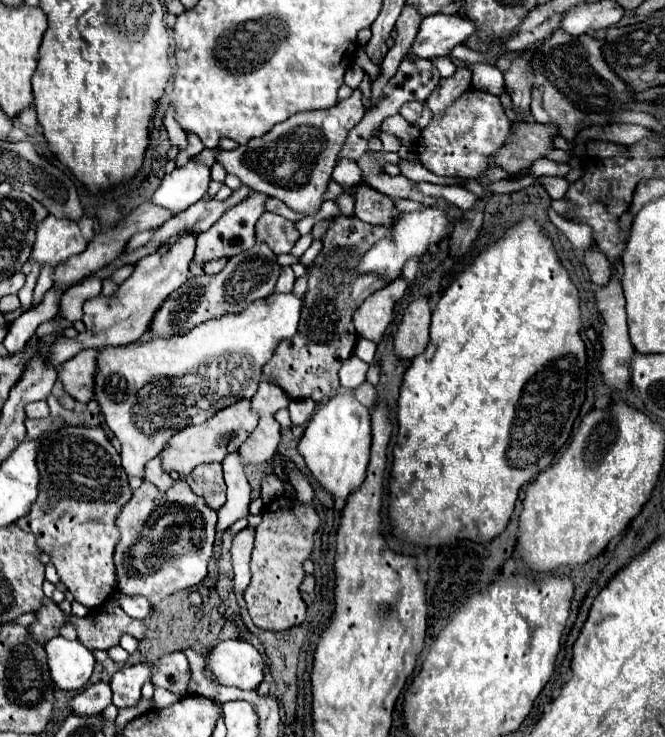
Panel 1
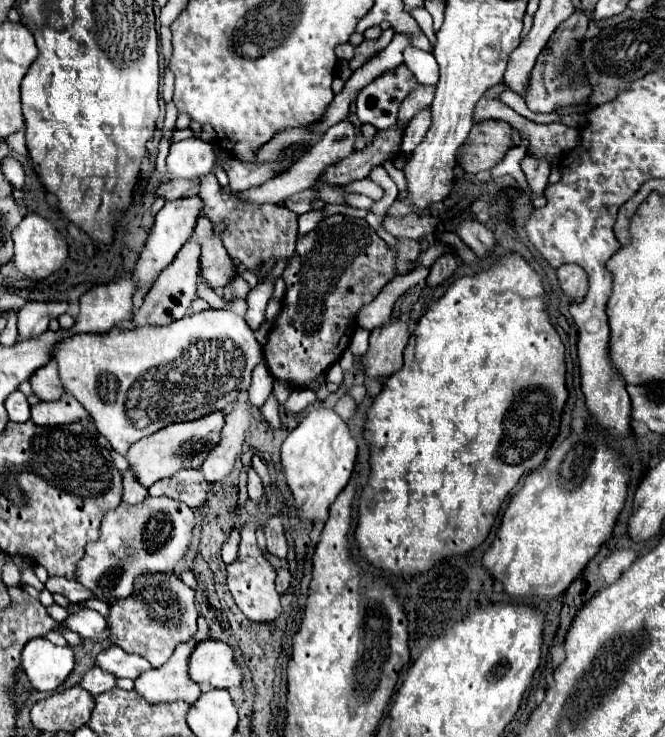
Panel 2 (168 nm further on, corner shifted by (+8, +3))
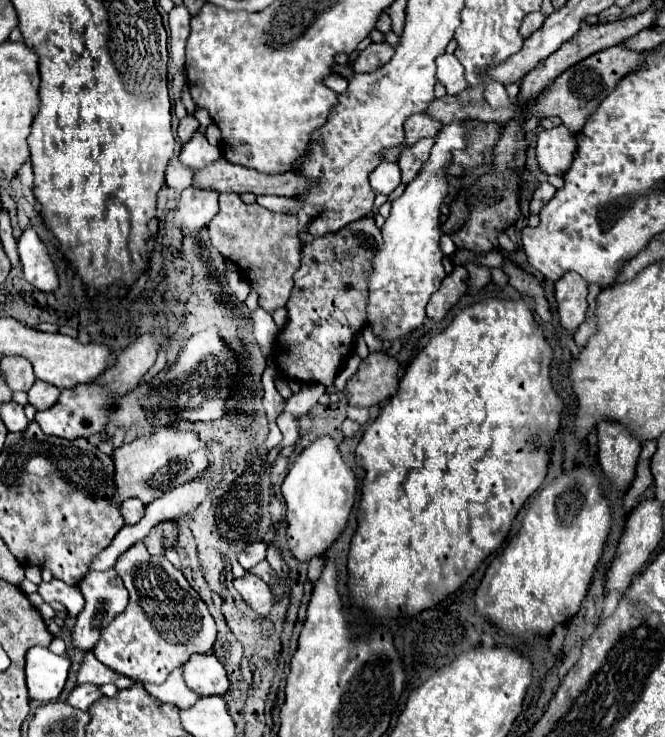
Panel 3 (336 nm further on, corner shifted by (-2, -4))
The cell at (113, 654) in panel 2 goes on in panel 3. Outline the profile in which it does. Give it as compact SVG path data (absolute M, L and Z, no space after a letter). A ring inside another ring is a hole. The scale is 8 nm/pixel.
M92 650L86 652L86 658L84 658L84 662L80 666L80 672L78 672L78 684L86 684L86 682L92 682L92 684L98 684L98 686L102 686L102 684L114 684L120 690L130 688L134 684L132 678L122 676L118 672L112 672L108 666L104 666L96 658L96 654Z

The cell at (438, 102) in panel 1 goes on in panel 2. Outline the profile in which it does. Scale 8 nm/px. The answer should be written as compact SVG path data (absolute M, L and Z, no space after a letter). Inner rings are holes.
M430 109L420 111L404 129L404 137L402 137L402 147L400 153L408 155L416 149L416 145L420 145L420 141L424 139L426 131L430 127Z

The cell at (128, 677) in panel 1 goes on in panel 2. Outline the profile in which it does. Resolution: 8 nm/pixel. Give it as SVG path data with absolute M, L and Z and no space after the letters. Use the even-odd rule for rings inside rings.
M92 667L92 669L88 669L88 671L82 675L80 687L86 689L88 693L92 693L92 695L100 695L100 693L110 691L110 689L116 687L116 677L110 675L110 673L104 673L104 671L98 669L98 667Z

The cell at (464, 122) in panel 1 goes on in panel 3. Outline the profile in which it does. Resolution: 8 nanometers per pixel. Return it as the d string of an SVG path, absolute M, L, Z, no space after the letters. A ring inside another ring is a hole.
M566 126L542 130L536 142L536 160L544 174L562 176L570 170L576 154L576 134Z

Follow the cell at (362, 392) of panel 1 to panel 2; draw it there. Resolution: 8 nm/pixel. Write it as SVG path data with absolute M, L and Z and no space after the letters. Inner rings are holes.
M342 395L334 407L336 407L336 413L340 413L340 417L344 421L348 421L356 413L356 403L350 395Z

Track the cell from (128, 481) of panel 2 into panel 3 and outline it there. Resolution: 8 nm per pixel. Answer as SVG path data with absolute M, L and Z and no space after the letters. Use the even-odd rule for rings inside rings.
M130 498L130 500L122 502L122 516L124 516L126 524L136 524L144 516L144 504L142 504L142 500Z

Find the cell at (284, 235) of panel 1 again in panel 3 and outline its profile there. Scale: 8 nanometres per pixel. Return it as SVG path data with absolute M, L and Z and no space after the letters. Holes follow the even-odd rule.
M220 194L220 212L208 224L212 246L230 262L238 266L246 282L258 292L258 304L266 312L286 306L294 272L300 268L302 240L298 234L298 218L290 214L276 214L260 204L244 204L238 194Z

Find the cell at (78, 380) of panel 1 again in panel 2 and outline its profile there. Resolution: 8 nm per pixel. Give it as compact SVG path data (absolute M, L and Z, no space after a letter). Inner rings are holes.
M50 361L50 363L46 363L44 367L36 369L36 371L32 373L32 377L30 377L30 387L32 387L32 393L34 393L40 401L60 399L60 395L64 393L64 387L62 387L62 383L60 383L56 363Z

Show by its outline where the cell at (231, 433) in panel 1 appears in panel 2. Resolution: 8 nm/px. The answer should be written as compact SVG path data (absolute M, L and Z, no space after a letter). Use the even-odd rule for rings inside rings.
M214 411L210 415L204 415L196 421L184 421L176 425L168 425L160 429L158 433L152 433L148 437L142 437L128 449L126 459L130 469L134 471L140 485L150 487L154 481L160 481L164 477L172 477L176 471L184 467L200 467L204 457L208 455L208 449L212 449L220 441L220 431L224 427L224 415L220 411Z

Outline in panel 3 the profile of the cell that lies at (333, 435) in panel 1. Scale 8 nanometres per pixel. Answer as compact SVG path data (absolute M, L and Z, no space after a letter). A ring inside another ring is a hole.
M318 436L296 456L282 482L282 496L288 508L288 546L298 560L324 554L326 548L334 544L348 522L356 490L358 476L344 462L334 438Z

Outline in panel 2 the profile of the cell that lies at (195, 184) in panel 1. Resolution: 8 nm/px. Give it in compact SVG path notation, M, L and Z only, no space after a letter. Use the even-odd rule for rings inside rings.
M198 137L182 139L170 145L168 153L168 169L172 171L174 177L202 177L212 171L216 165L216 153L214 145L206 143Z

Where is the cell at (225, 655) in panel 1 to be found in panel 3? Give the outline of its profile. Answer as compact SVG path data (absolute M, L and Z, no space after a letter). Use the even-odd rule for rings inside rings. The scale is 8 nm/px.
M194 654L184 664L184 680L188 688L200 696L222 696L230 690L230 680L224 664L216 654Z

